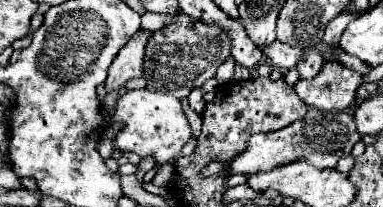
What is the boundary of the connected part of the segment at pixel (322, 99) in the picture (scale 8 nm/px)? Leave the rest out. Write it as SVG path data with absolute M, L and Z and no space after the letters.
M336 60L324 62L320 74L312 80L298 80L296 94L310 108L318 110L346 110L356 102L356 88L362 76Z

